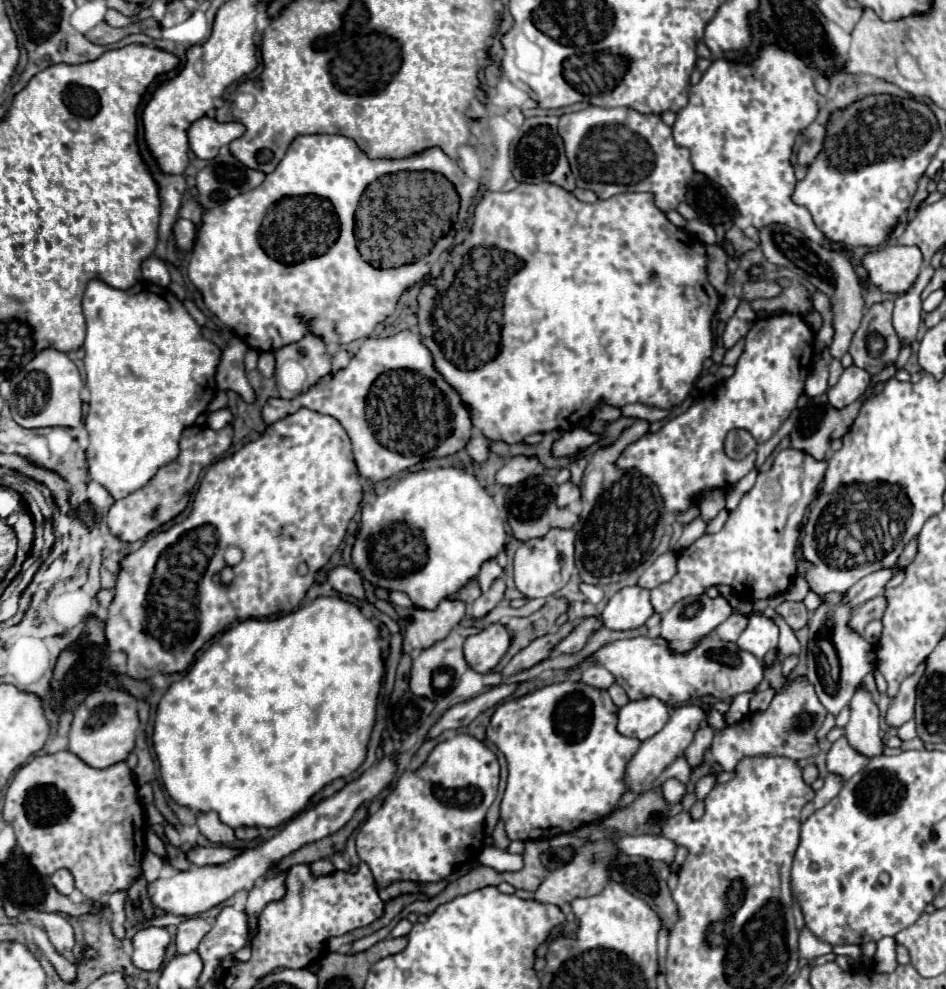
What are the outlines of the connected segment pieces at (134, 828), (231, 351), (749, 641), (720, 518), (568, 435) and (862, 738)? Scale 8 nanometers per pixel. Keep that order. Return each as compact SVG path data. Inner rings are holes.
M66 750L50 756L36 756L22 766L10 782L4 798L4 818L14 826L18 846L42 876L52 876L60 868L70 870L76 888L90 902L98 902L104 894L130 888L130 884L142 874L140 862L146 854L146 818L138 800L134 774L126 762L96 770Z
M232 338L228 342L228 348L222 352L222 360L216 370L216 386L219 390L234 390L236 394L242 396L246 404L252 404L256 400L256 394L246 380L246 370L244 370L246 350L248 346L238 338Z
M754 602L754 616L748 618L746 630L738 638L738 646L746 652L752 652L758 660L764 658L764 654L778 646L778 626L764 616L768 602Z
M722 509L718 515L707 524L706 532L713 534L722 530L728 518L728 511Z
M574 428L570 432L564 432L562 438L558 442L554 442L552 446L552 454L554 456L572 456L578 450L590 448L592 444L596 444L602 438L602 434L592 434L584 428Z
M856 688L850 700L850 722L846 724L848 744L866 758L876 758L884 752L884 742L880 738L878 726L878 706L872 702L872 694Z

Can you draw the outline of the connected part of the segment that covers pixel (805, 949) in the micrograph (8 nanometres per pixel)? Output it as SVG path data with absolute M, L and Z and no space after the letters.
M804 926L802 932L799 933L798 952L802 958L812 960L812 958L818 958L818 956L832 952L832 946L828 942L820 940L818 936L814 936L812 930L808 926Z

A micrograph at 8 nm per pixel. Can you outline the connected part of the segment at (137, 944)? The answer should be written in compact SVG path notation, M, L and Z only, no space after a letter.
M150 926L150 928L138 930L136 936L132 938L134 966L138 966L140 970L146 970L146 972L160 970L160 966L164 964L164 958L166 958L168 944L170 944L170 934L166 932L166 928Z

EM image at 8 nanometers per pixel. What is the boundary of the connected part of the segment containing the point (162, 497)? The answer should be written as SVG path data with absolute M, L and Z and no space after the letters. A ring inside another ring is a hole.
M208 426L186 428L180 440L180 456L174 462L162 466L146 486L114 502L114 506L106 516L106 524L110 532L122 542L132 544L144 540L150 532L158 530L160 526L176 518L190 504L190 494L198 482L200 472L212 462L216 462L220 456L224 456L230 444L232 444L232 426L226 426L222 430L212 430Z

